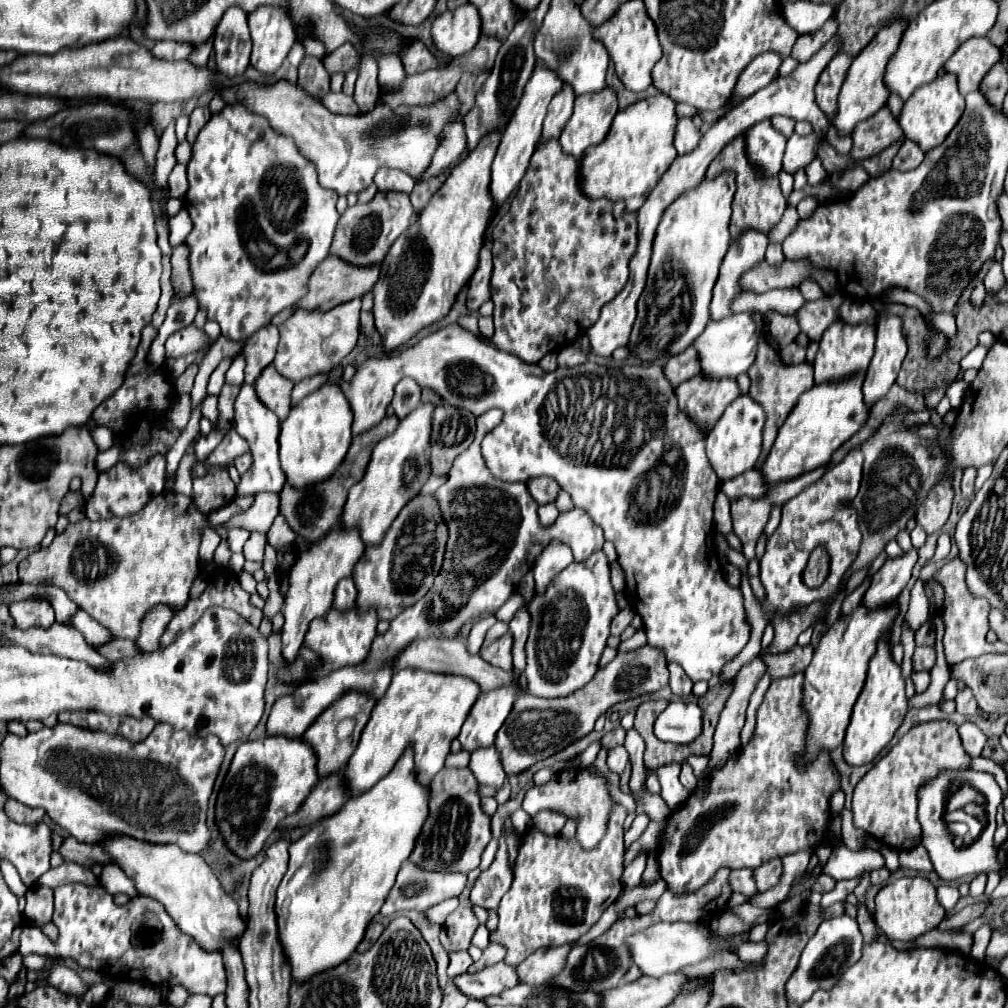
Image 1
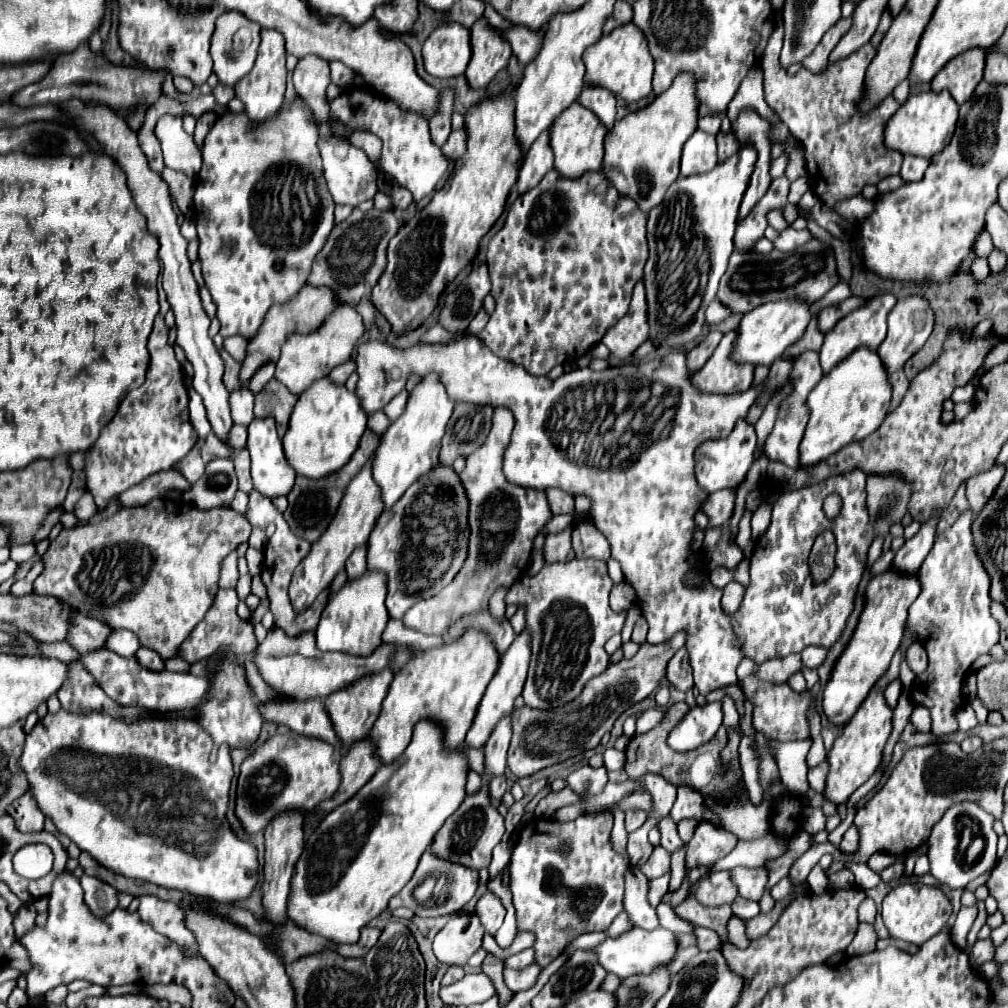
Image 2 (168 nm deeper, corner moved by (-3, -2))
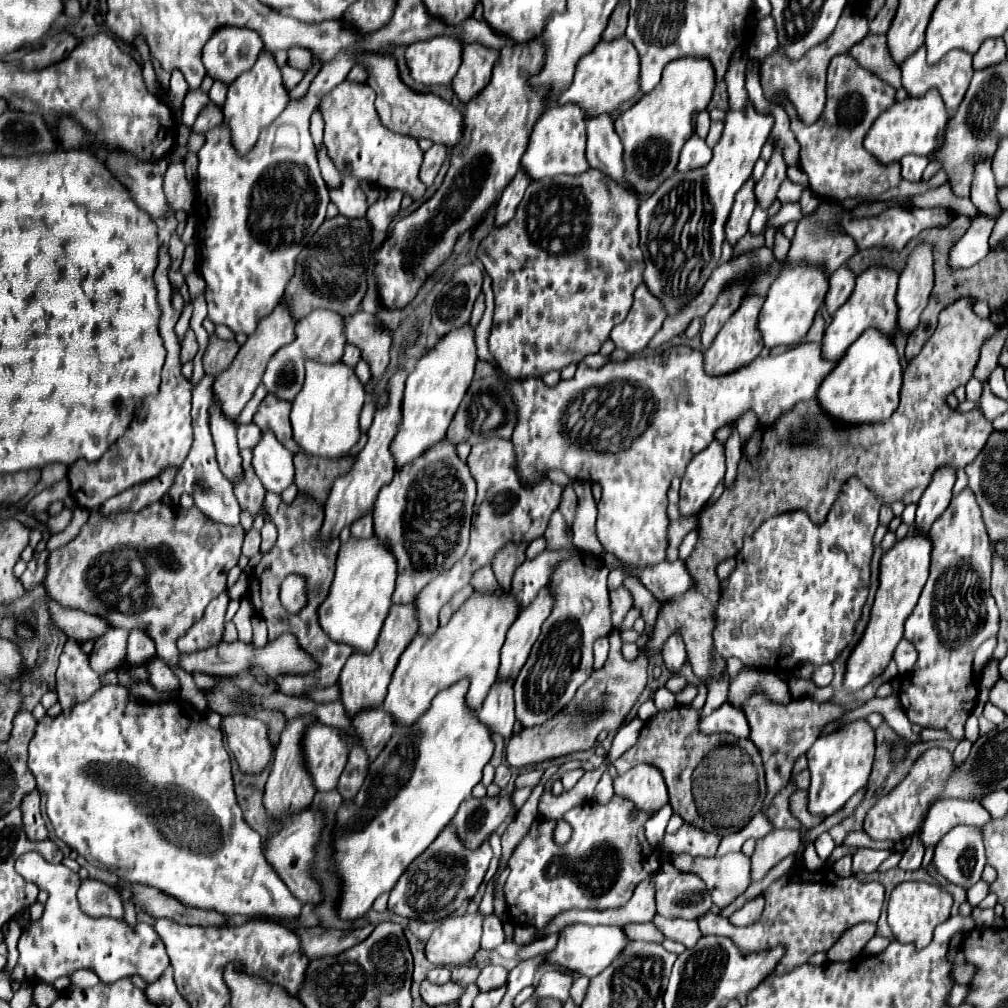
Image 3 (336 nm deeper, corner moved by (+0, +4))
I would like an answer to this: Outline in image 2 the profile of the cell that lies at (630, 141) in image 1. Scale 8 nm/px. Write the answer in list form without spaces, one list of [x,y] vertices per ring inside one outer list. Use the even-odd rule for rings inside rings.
[[[678,73],[672,85],[658,95],[648,107],[616,121],[614,133],[606,137],[604,175],[620,193],[632,197],[638,207],[648,213],[662,201],[670,183],[676,181],[680,169],[680,153],[688,137],[698,129],[698,97],[696,77],[692,73]]]

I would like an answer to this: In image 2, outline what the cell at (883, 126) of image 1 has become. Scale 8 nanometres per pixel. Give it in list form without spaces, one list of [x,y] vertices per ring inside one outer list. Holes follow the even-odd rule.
[[[776,17],[774,31],[768,39],[768,45],[764,49],[762,63],[760,63],[762,69],[764,69],[764,99],[766,99],[768,107],[778,113],[778,117],[788,125],[790,133],[804,147],[808,179],[810,179],[810,187],[812,187],[814,195],[820,197],[820,201],[828,209],[834,209],[836,203],[840,203],[848,197],[860,195],[866,185],[876,185],[884,177],[898,175],[900,165],[902,165],[902,155],[898,151],[886,149],[886,145],[882,141],[882,133],[884,133],[884,127],[886,127],[886,121],[890,119],[890,115],[880,113],[878,105],[870,111],[860,111],[858,109],[858,103],[860,103],[862,95],[856,93],[856,85],[864,85],[864,73],[866,73],[866,67],[870,65],[870,61],[876,57],[876,47],[870,45],[870,43],[862,45],[852,55],[832,63],[826,69],[828,73],[822,75],[822,77],[814,77],[814,73],[810,73],[806,69],[802,69],[798,75],[790,77],[778,63],[780,49],[782,49],[782,19]]]

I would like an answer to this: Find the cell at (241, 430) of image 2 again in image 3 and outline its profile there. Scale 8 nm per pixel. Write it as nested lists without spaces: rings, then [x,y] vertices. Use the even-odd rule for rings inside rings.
[[[247,423],[247,425],[237,425],[237,441],[239,441],[239,449],[251,449],[255,447],[255,443],[259,441],[259,427],[255,427],[255,423]]]

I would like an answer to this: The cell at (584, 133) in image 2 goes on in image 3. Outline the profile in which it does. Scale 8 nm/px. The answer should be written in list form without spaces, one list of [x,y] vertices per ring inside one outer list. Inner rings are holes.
[[[559,103],[551,105],[537,125],[533,127],[529,147],[523,155],[521,167],[533,177],[533,179],[543,179],[543,177],[555,177],[561,173],[567,175],[579,175],[589,169],[587,165],[587,155],[585,155],[585,113],[579,109],[577,103],[567,103],[567,107],[559,107]]]

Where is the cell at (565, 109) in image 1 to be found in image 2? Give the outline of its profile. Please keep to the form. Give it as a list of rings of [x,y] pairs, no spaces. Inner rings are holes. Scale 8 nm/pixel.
[[[546,129],[528,149],[516,183],[518,195],[524,195],[530,189],[534,189],[538,181],[552,169],[552,149],[548,145],[548,137],[550,137],[550,131]]]

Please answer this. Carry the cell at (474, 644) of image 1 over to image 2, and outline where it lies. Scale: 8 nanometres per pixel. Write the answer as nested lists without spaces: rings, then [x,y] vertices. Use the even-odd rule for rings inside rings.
[[[500,587],[490,598],[489,610],[493,617],[505,617],[506,604],[504,600],[508,590],[508,587]]]

